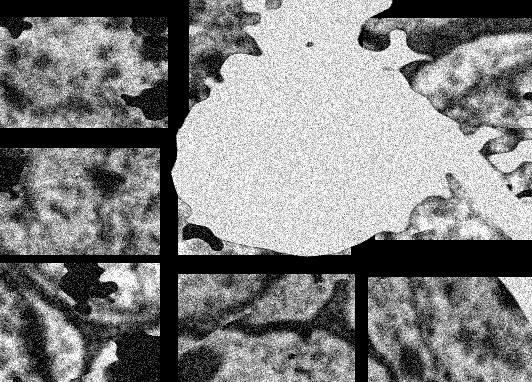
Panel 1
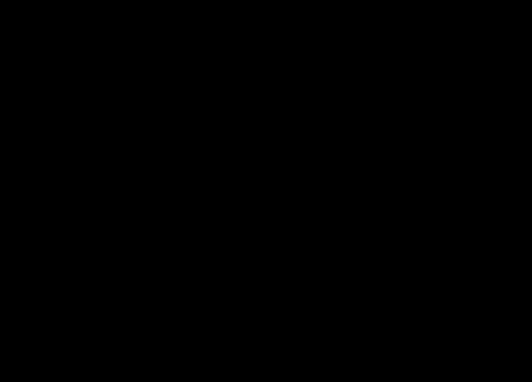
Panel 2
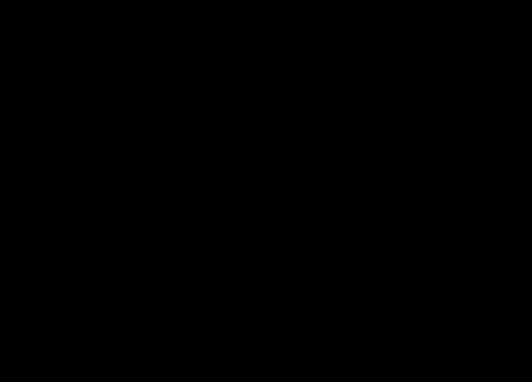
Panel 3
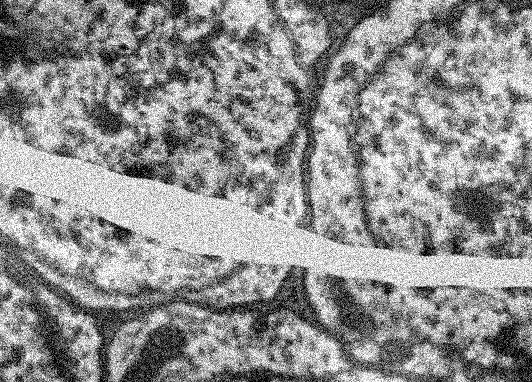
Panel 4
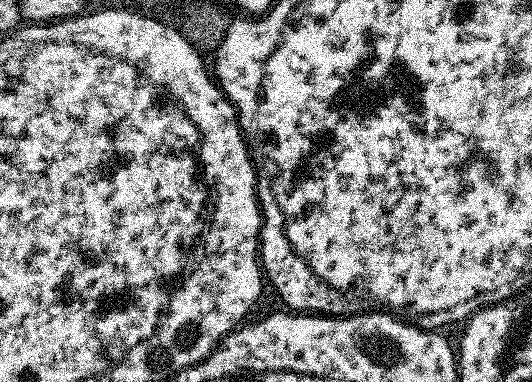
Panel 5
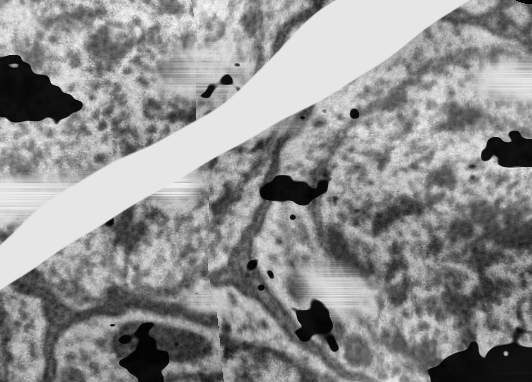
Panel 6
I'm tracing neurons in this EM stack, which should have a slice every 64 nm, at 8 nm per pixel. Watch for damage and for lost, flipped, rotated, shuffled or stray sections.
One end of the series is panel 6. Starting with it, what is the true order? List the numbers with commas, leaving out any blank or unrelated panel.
6, 5, 1, 4

